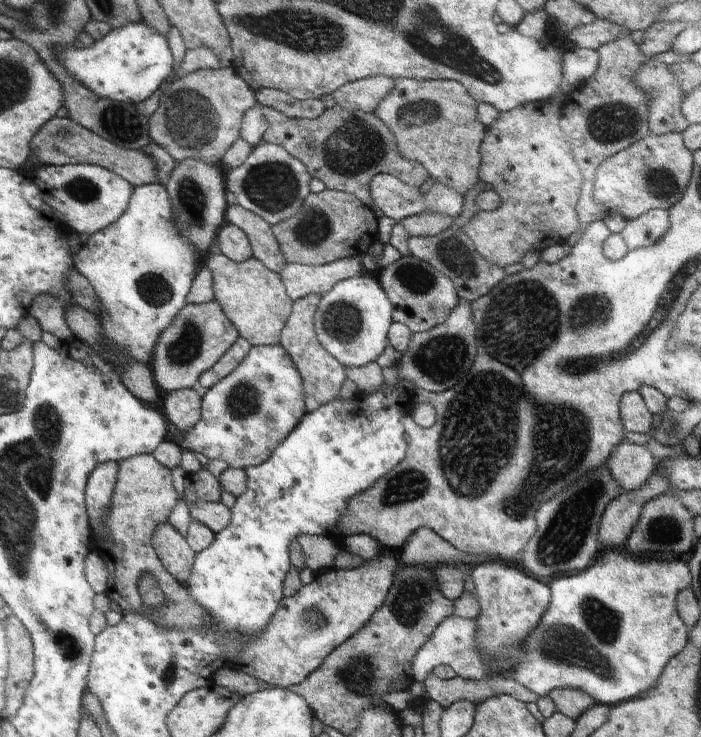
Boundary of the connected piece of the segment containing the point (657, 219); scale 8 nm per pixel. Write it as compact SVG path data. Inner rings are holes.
M652 209L634 220L629 220L621 235L630 251L647 247L664 236L669 229L669 222L667 210Z

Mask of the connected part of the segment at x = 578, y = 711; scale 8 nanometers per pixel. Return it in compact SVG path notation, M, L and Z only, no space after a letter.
M555 688L547 692L556 711L576 720L584 711L598 704L587 692L575 688Z

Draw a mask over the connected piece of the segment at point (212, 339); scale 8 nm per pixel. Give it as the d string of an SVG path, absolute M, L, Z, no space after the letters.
M215 300L201 305L186 303L156 341L150 362L155 383L168 393L178 389L192 389L199 376L212 368L238 337L240 333L237 328L226 318Z

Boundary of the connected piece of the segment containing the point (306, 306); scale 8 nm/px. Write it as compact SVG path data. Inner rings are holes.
M308 294L293 301L292 310L281 332L280 344L292 359L299 375L302 377L306 412L315 411L320 405L339 396L340 388L347 376L345 368L321 345L317 339L314 324L314 313L319 305L320 296Z

